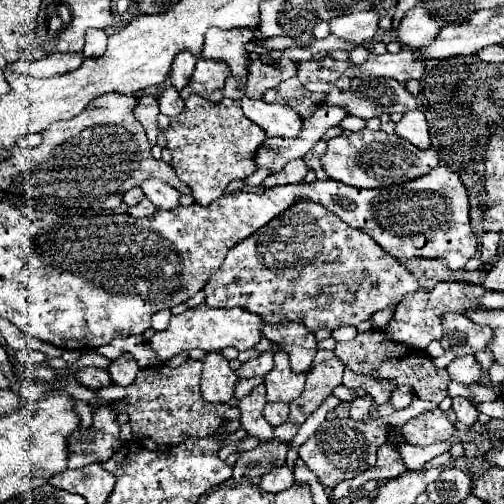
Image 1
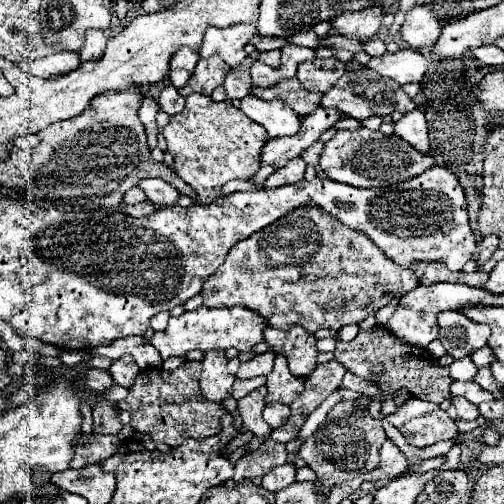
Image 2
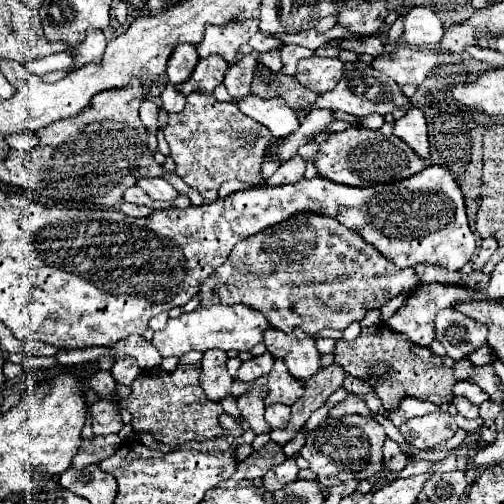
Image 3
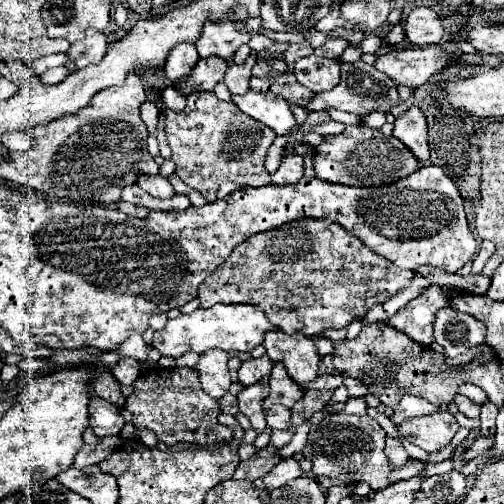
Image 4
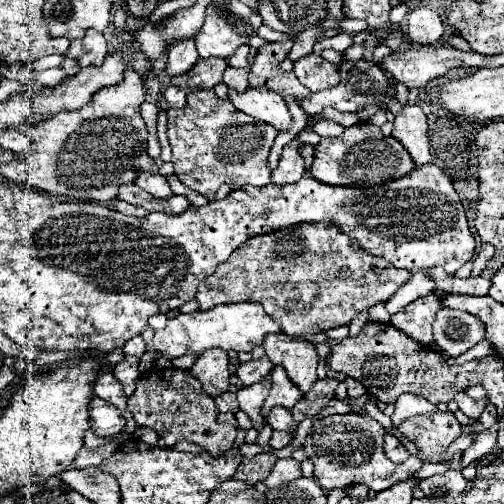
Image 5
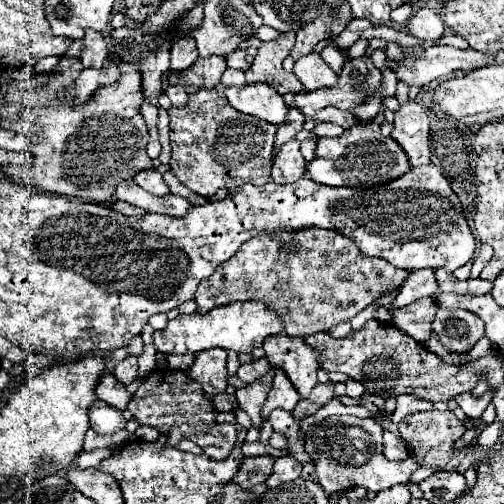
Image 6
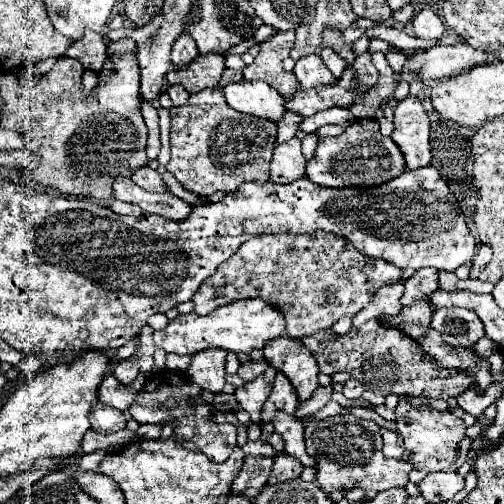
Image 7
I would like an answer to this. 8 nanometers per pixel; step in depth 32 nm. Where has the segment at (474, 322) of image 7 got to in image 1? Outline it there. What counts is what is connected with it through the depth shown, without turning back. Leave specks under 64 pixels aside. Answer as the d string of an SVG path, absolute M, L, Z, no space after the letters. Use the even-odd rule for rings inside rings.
M448 312L440 316L444 336L442 346L444 350L452 350L456 356L468 356L476 354L478 350L484 350L488 346L488 340L492 338L492 328L474 324L464 314Z

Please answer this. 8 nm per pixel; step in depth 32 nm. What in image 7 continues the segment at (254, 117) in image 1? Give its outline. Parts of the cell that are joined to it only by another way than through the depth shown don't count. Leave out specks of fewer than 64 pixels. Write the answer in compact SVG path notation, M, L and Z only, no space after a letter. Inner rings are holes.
M242 80L224 86L224 96L230 108L278 122L284 110L284 98L262 80Z

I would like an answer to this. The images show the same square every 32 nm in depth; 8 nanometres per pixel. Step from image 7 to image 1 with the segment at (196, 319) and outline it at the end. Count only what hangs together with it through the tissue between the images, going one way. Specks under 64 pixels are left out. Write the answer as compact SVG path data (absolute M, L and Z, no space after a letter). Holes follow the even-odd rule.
M200 304L198 308L172 316L166 330L154 332L154 336L150 338L150 346L156 350L156 354L162 362L170 360L176 354L188 352L192 348L212 352L212 350L224 350L228 346L234 346L242 352L242 350L254 348L254 344L258 344L262 340L262 326L264 326L264 320L258 314L252 314L244 308L228 310L228 308L208 308L206 304Z

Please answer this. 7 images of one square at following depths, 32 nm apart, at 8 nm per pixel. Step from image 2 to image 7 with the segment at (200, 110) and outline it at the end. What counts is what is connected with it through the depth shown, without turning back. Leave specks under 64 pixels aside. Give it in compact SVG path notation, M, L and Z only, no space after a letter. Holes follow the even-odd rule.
M222 86L192 94L186 106L170 108L170 118L172 158L166 164L166 170L186 190L208 198L218 190L224 194L234 192L244 182L266 184L270 180L268 164L276 144L276 122L244 116L228 108Z

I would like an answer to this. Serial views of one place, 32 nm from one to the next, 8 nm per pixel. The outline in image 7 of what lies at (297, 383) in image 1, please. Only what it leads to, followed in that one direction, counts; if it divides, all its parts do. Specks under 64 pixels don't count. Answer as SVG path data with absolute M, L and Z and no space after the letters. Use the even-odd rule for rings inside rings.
M278 372L274 386L272 386L272 392L262 408L262 424L272 422L274 412L278 412L278 410L282 410L286 414L294 414L296 408L298 408L298 396L296 396L290 380Z

